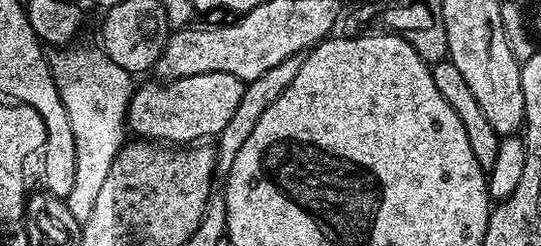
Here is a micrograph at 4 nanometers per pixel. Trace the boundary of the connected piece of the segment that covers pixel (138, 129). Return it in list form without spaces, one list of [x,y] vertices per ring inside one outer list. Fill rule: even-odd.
[[[207,73],[206,75],[190,75],[173,81],[152,79],[149,85],[135,90],[128,104],[127,128],[132,129],[137,138],[153,143],[171,143],[176,147],[188,147],[205,139],[215,138],[230,123],[234,111],[244,94],[245,82],[239,81],[229,73]]]

